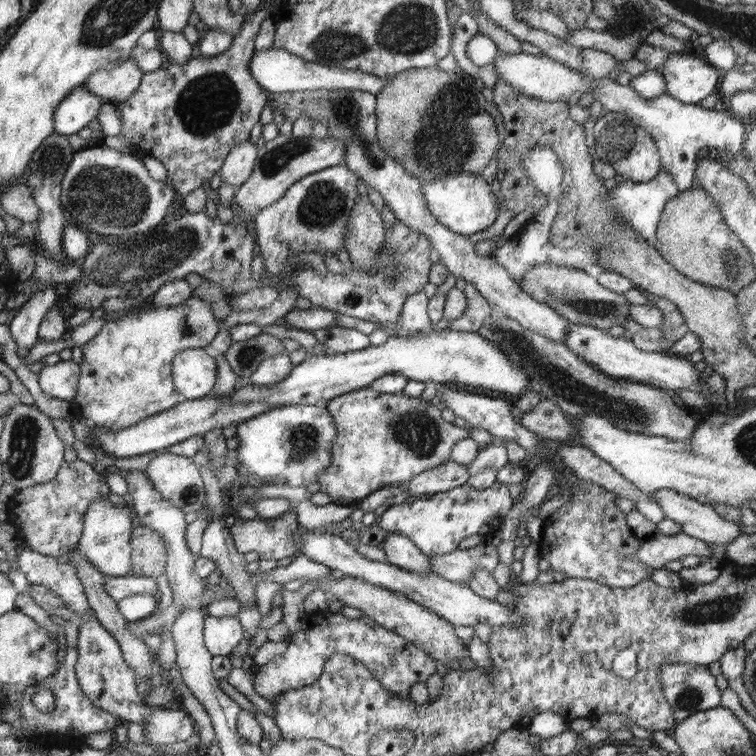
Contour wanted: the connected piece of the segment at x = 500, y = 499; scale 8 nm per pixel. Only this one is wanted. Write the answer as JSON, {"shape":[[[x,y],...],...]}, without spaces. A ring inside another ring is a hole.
{"shape":[[[467,482],[452,490],[438,492],[432,496],[421,496],[416,501],[407,501],[391,506],[374,522],[388,536],[390,533],[402,534],[423,553],[430,555],[450,554],[458,549],[462,540],[474,534],[486,536],[492,532],[492,516],[502,520],[512,504],[508,485],[496,482],[485,490],[476,490]]]}

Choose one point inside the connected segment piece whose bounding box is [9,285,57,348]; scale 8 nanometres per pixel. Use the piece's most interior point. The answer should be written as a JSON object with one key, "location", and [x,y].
{"location":[25,326]}

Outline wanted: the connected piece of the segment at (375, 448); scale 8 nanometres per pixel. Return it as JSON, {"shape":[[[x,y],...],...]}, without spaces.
{"shape":[[[372,386],[341,394],[328,402],[326,408],[330,410],[334,422],[337,423],[338,433],[331,448],[333,462],[325,472],[319,474],[316,482],[320,484],[320,492],[328,494],[330,504],[336,506],[355,507],[358,500],[365,499],[374,490],[379,491],[380,488],[384,488],[380,484],[408,482],[431,468],[446,464],[454,444],[469,437],[468,427],[458,428],[450,424],[450,421],[442,420],[443,416],[440,416],[439,408],[434,408],[430,401],[403,393],[382,393],[374,390]]]}

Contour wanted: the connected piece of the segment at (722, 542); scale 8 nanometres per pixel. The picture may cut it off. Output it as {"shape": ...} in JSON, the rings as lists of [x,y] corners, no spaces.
{"shape":[[[656,490],[654,492],[654,501],[664,512],[665,518],[680,524],[681,533],[703,540],[703,542],[708,544],[718,544],[718,546],[725,547],[728,542],[732,542],[732,539],[744,534],[744,531],[740,531],[740,524],[724,520],[724,518],[714,512],[712,505],[693,500],[674,490]]]}

